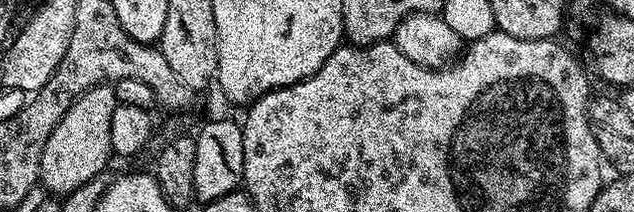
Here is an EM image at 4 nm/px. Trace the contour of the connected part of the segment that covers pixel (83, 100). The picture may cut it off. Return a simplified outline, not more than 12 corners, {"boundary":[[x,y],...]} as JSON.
{"boundary":[[113,85],[69,104],[43,147],[39,181],[70,193],[114,156]]}

